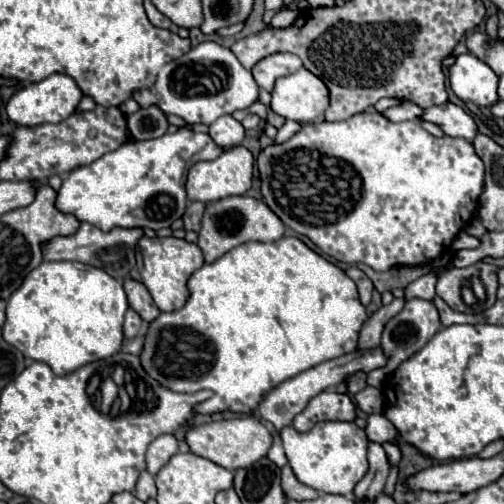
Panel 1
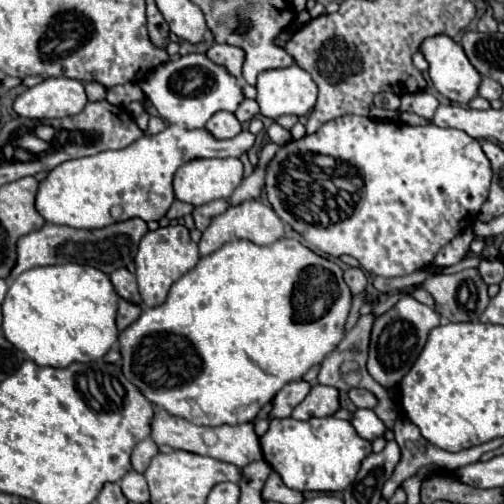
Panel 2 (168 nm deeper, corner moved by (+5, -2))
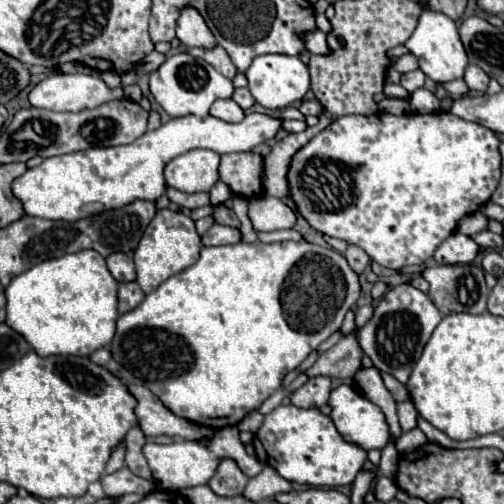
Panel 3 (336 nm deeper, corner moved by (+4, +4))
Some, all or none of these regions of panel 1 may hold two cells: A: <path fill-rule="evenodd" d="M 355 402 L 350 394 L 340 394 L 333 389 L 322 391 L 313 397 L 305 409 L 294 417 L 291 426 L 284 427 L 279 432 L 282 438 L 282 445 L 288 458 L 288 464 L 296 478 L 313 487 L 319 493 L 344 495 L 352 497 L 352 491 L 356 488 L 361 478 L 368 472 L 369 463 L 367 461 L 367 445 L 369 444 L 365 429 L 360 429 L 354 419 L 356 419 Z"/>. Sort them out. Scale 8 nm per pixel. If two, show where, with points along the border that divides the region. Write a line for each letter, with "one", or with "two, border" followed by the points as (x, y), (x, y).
A: two, border (353, 422), (325, 420), (316, 422), (305, 432), (300, 432), (290, 426)

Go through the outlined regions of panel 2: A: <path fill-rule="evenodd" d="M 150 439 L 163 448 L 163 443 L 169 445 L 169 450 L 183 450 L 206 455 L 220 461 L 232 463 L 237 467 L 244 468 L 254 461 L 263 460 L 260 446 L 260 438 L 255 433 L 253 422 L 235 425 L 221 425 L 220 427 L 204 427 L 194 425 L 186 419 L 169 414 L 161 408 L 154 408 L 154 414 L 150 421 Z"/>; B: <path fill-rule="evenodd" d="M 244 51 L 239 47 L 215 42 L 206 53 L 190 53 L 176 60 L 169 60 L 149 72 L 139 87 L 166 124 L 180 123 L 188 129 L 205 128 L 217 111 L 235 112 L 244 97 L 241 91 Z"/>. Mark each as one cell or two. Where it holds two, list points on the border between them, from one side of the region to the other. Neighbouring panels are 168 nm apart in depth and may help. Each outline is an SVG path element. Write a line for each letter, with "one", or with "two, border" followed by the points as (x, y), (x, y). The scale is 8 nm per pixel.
A: one
B: two, border (203, 54), (214, 62), (221, 64), (240, 81)

